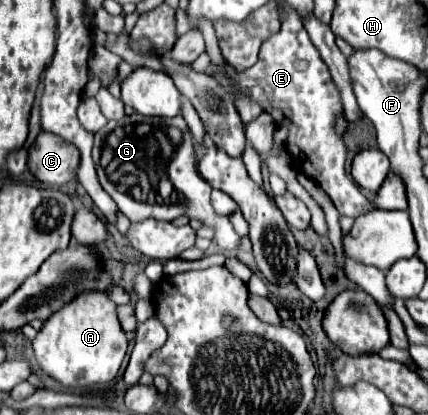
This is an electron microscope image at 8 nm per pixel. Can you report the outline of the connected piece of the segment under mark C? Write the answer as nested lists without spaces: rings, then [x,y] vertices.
[[[41,131],[29,147],[27,167],[41,183],[61,187],[77,175],[79,149],[53,133]]]

